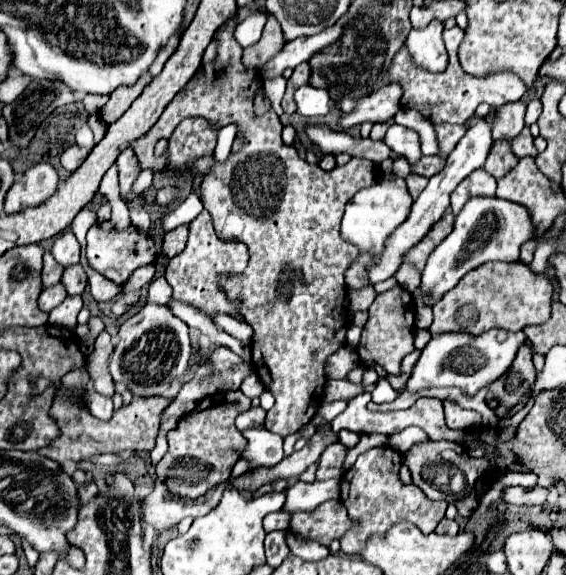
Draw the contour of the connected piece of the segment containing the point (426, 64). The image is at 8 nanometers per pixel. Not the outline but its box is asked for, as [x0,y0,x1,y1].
[405,20,449,72]

